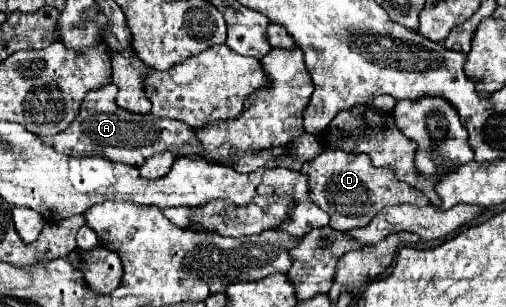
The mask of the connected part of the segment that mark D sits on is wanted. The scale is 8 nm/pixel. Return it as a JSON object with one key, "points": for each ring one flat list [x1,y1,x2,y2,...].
{"points":[[325,148,319,154,319,158,315,158,315,162,307,162,307,166,303,166,301,172,309,176,311,200,315,200,315,204,319,204,319,208,331,216,329,226,333,230,345,232,349,228,365,226,381,208,391,204,429,204,423,192,411,188,405,182,399,182,393,170,371,166,371,158,367,158,367,154,347,154,345,150]]}

